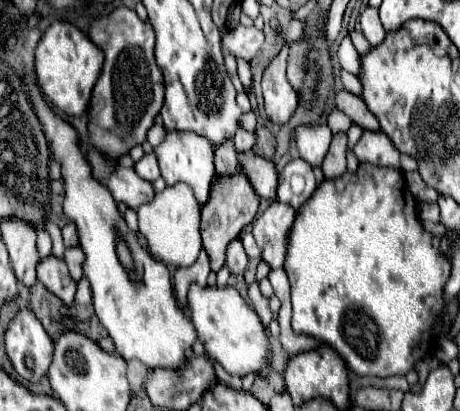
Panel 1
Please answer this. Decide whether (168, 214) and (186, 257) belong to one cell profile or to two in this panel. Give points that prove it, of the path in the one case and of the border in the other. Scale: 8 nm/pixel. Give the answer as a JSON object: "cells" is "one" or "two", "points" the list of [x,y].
{"cells":"one","points":[[176,234]]}

